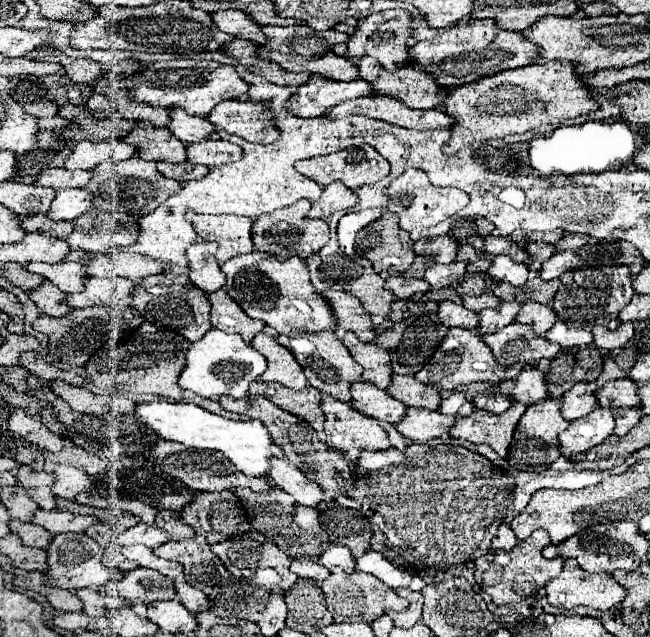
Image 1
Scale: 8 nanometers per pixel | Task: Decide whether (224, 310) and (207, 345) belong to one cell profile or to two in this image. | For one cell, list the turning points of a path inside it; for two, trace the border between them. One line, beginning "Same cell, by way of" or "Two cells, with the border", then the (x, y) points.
Two cells, with the border (213, 327), (217, 328), (218, 330), (223, 330), (227, 333), (239, 334), (242, 337), (242, 340), (244, 340), (244, 342), (250, 343)

